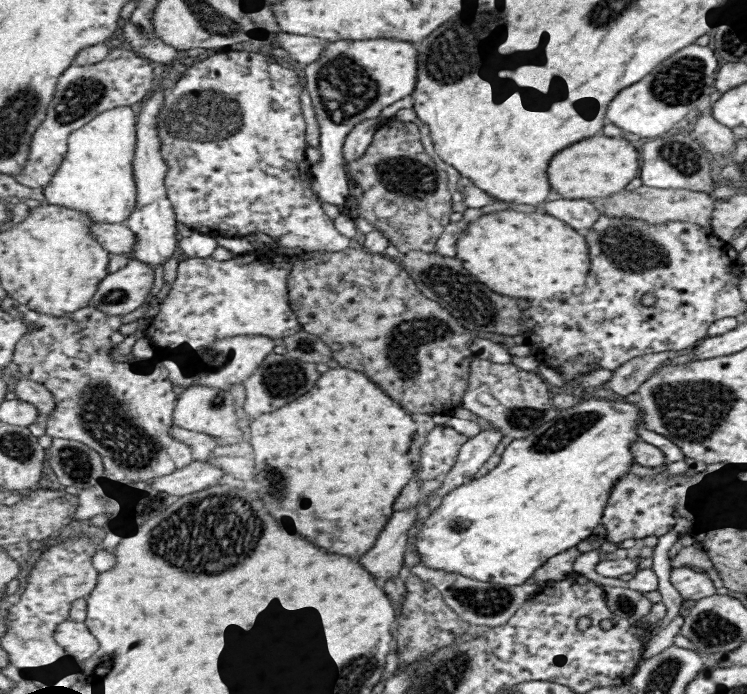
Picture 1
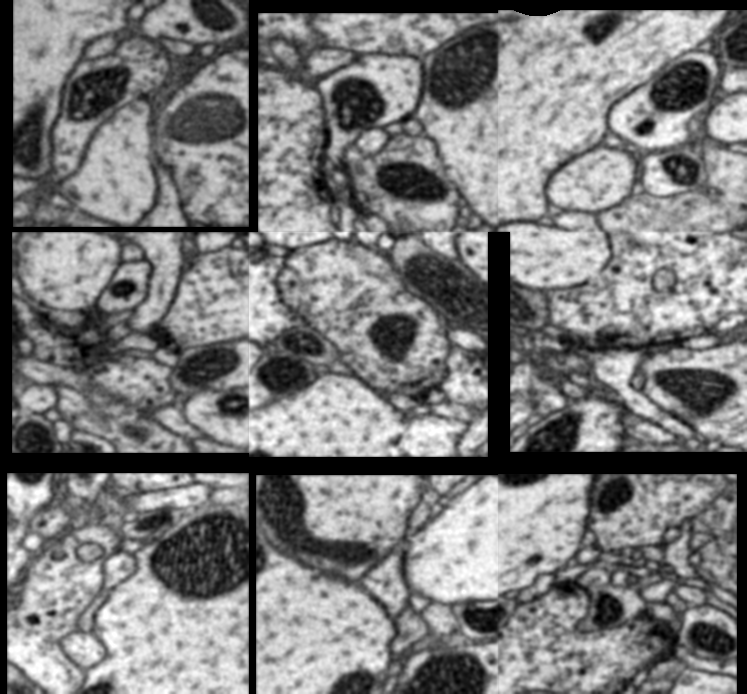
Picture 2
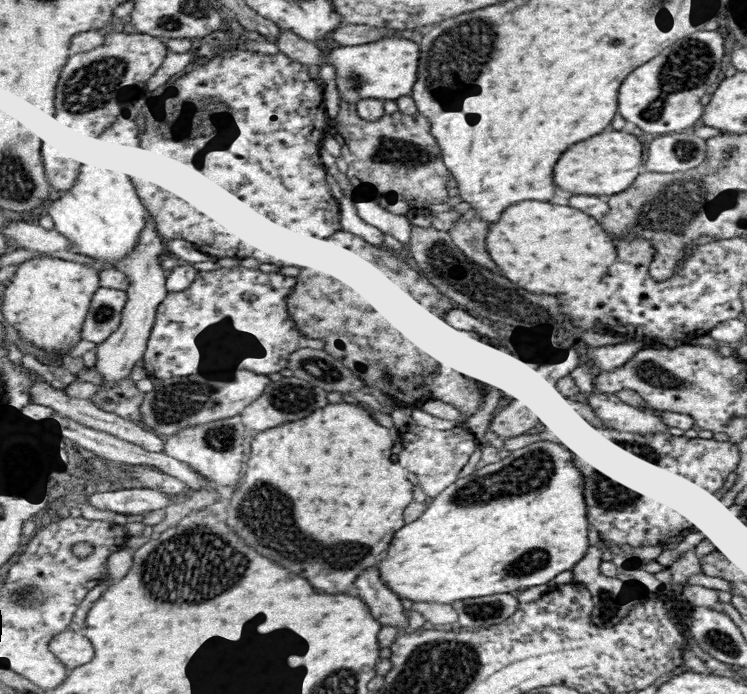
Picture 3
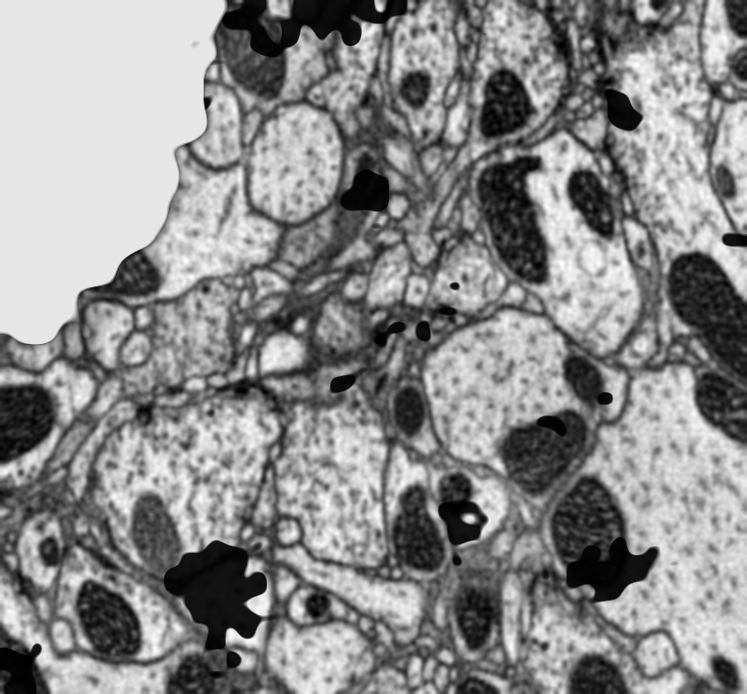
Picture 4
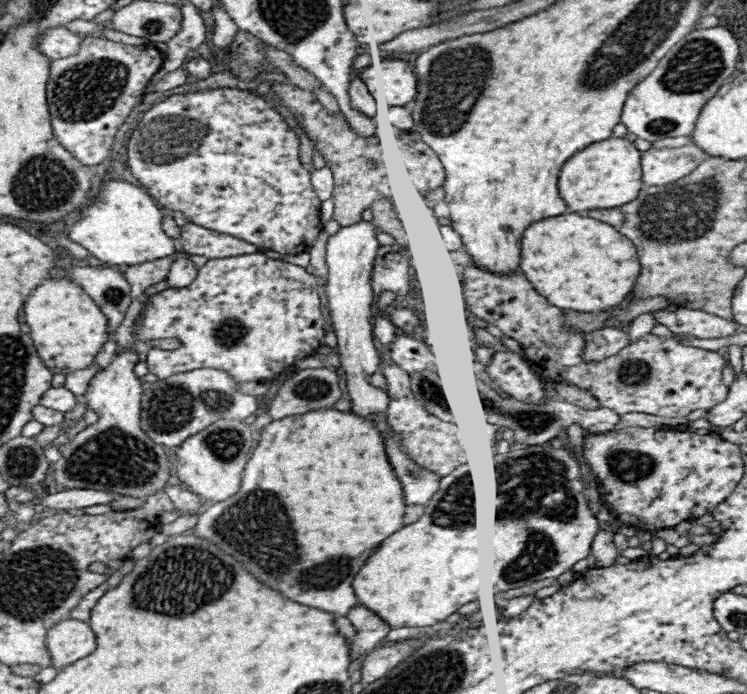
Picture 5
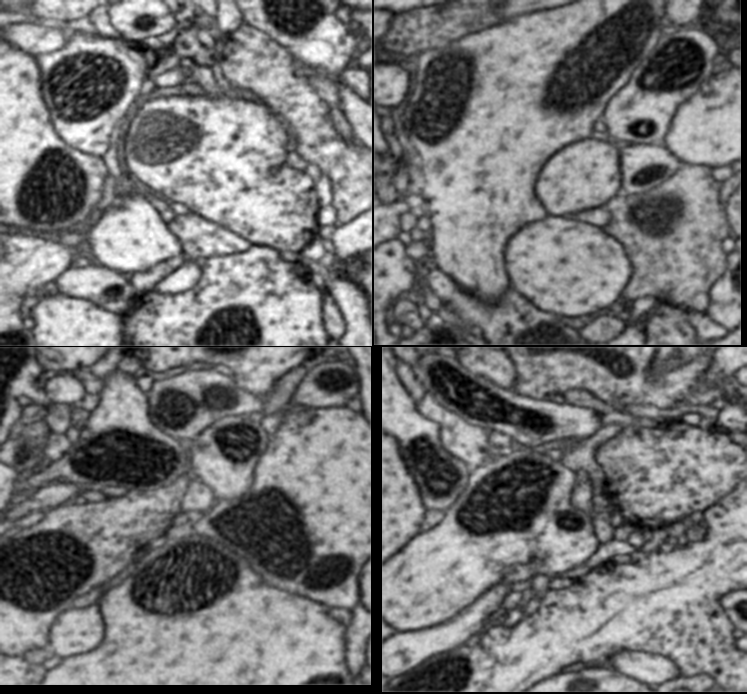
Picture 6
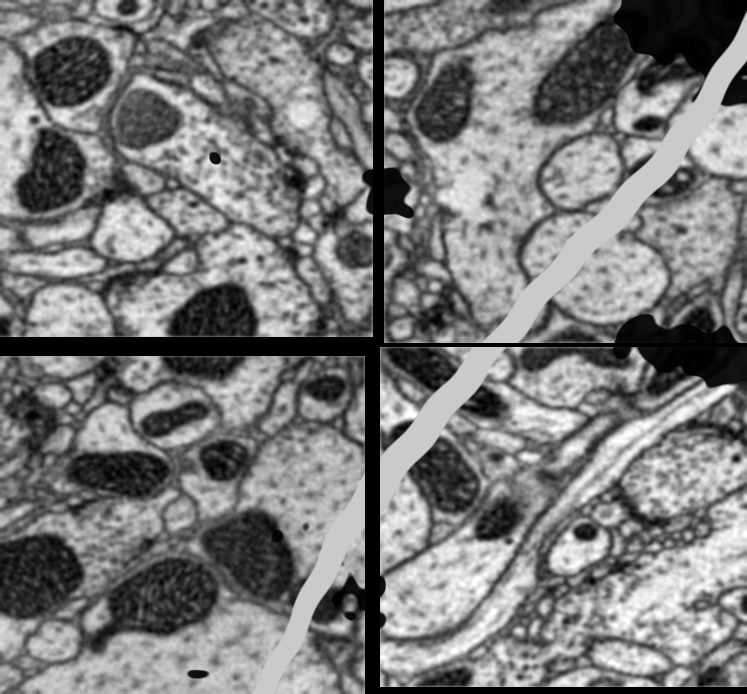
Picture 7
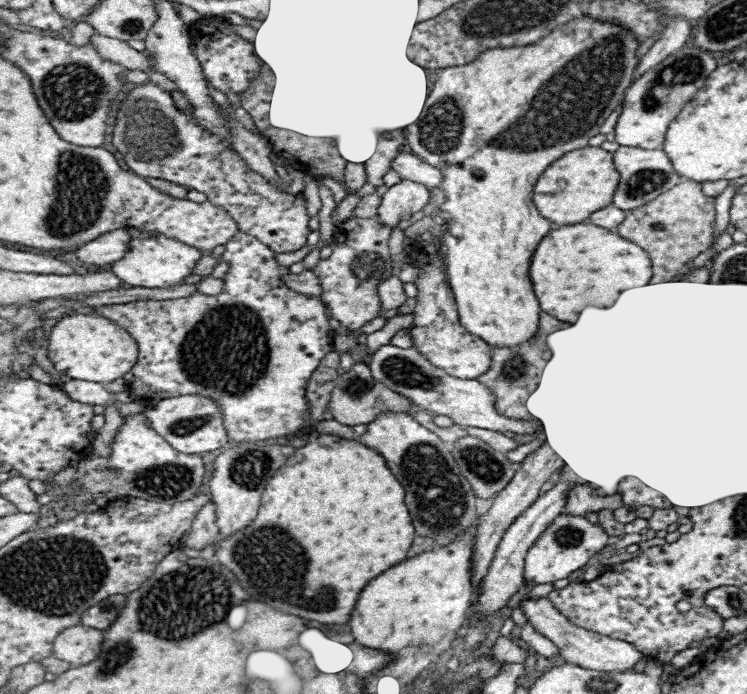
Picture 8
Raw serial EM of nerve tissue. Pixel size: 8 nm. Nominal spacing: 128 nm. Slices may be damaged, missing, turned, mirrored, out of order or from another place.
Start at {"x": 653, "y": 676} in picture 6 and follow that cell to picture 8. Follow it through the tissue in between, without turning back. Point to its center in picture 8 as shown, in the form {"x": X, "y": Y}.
{"x": 579, "y": 646}

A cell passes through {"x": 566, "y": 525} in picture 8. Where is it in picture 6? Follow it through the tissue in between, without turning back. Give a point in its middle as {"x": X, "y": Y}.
{"x": 517, "y": 520}

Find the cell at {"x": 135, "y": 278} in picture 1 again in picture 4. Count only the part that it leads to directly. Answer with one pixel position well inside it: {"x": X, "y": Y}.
{"x": 309, "y": 603}

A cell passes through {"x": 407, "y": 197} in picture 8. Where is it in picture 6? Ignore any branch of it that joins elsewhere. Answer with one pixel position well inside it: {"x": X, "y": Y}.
{"x": 379, "y": 224}

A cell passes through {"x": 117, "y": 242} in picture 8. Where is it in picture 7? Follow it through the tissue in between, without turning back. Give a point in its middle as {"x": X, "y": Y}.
{"x": 81, "y": 225}

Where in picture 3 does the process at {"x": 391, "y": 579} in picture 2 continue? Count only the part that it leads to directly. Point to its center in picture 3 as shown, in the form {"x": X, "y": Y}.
{"x": 387, "y": 605}

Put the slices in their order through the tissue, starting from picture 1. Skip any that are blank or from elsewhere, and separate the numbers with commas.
1, 2, 3, 4, 5, 6, 7, 8

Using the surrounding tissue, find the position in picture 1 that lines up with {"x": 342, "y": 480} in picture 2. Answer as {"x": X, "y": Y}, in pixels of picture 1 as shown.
{"x": 336, "y": 468}

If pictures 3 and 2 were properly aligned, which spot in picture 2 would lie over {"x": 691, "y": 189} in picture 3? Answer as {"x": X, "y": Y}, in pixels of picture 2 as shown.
{"x": 685, "y": 208}

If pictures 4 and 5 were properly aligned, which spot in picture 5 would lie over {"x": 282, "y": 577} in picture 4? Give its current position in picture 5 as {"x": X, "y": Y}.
{"x": 138, "y": 264}

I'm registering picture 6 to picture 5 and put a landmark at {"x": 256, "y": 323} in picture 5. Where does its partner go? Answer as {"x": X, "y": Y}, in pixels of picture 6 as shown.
{"x": 261, "y": 320}

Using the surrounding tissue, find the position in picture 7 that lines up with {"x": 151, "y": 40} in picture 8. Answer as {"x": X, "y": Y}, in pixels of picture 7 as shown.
{"x": 140, "y": 22}

